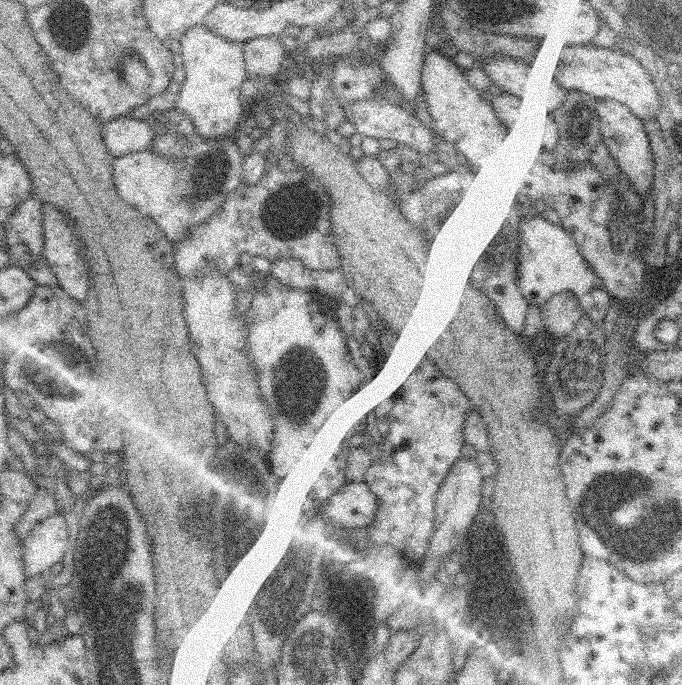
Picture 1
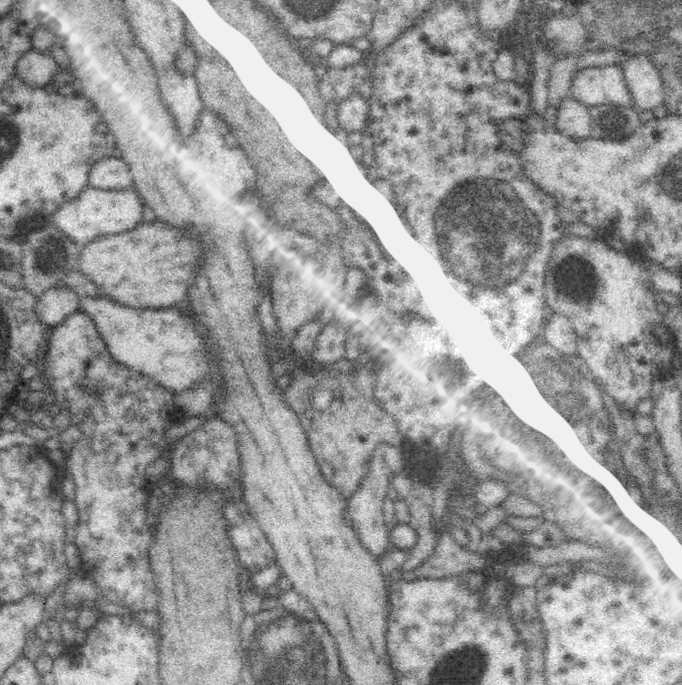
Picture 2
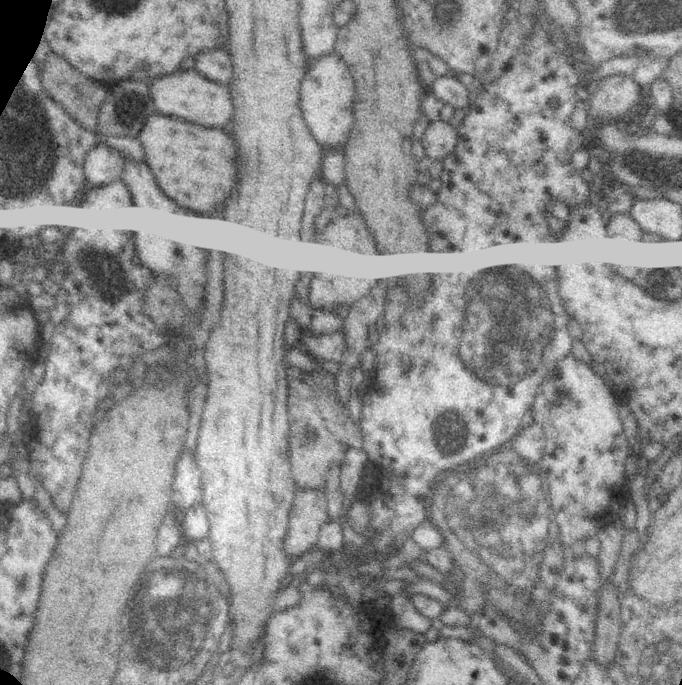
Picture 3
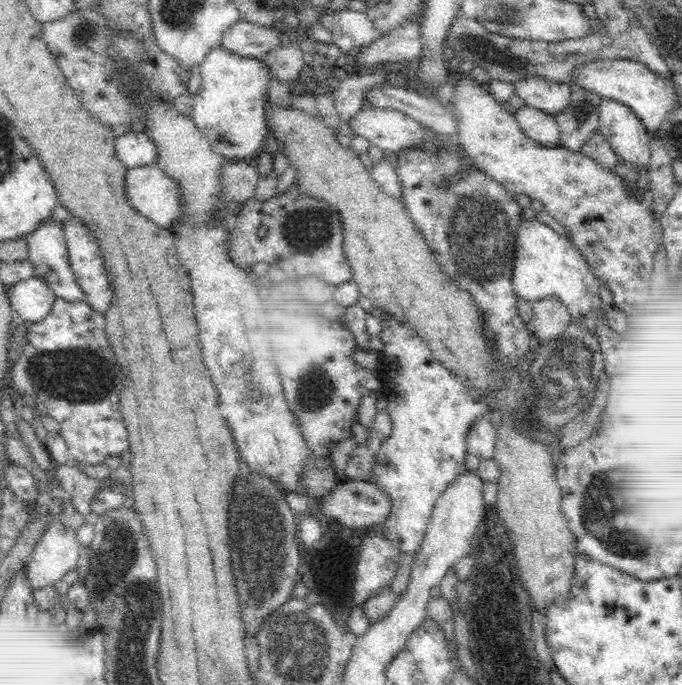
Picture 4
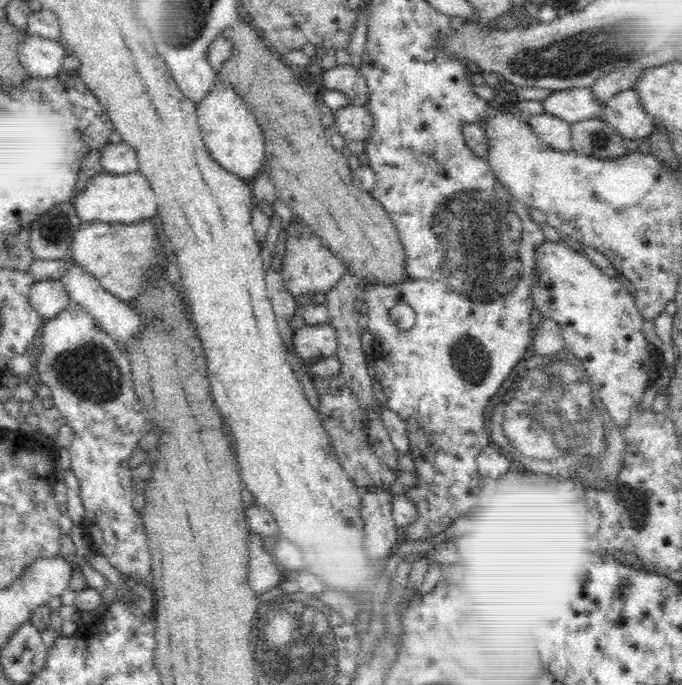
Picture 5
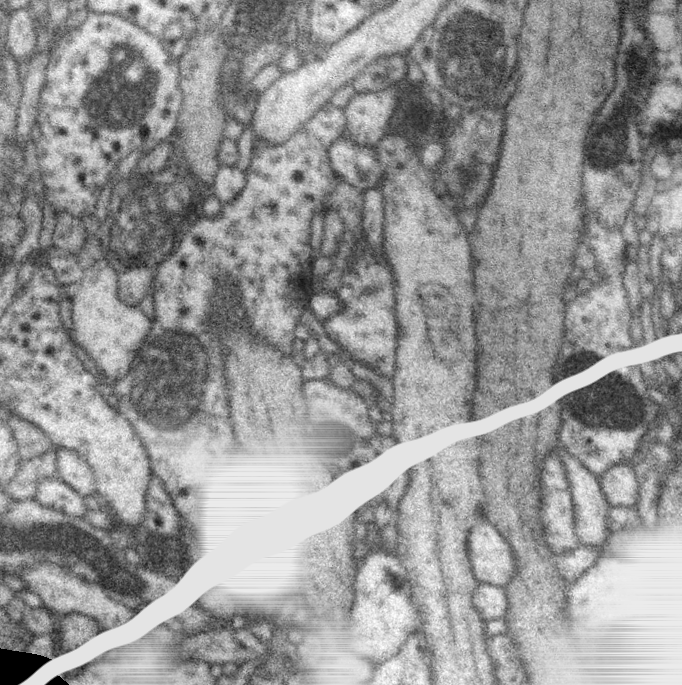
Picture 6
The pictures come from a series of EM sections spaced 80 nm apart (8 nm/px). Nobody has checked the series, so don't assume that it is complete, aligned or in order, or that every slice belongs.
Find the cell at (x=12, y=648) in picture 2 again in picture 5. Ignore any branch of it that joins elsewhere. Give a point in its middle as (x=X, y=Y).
(x=46, y=577)

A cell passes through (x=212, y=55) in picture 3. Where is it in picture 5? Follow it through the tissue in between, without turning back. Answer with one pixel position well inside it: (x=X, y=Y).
(x=121, y=158)

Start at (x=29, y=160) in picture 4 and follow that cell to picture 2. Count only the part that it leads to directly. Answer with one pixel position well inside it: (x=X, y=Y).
(x=28, y=151)

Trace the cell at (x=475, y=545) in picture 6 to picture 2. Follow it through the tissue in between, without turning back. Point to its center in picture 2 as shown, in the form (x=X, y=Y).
(x=95, y=213)

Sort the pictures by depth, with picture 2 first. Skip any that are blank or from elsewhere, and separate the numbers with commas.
2, 3, 5, 6, 4, 1

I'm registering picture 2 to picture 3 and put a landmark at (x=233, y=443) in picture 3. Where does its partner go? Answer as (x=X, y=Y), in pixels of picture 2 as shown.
(x=276, y=485)

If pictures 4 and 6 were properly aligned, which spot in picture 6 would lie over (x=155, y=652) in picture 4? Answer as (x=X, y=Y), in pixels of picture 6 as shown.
(x=607, y=92)

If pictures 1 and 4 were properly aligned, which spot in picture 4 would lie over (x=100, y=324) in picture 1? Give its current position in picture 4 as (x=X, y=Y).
(x=117, y=334)

